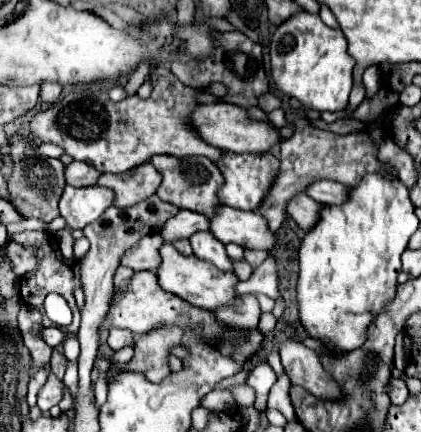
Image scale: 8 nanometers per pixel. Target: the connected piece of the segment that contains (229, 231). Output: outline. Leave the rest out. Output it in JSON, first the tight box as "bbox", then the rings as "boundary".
{"bbox":[210,206,278,250],"boundary":[[[218,206],[216,214],[210,218],[210,232],[222,242],[234,242],[250,250],[272,250],[278,236],[270,232],[266,220],[258,212],[236,210],[230,206]]]}

